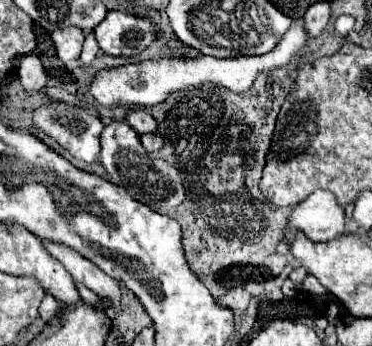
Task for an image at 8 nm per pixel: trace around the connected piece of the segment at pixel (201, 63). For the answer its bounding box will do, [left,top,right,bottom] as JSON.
[90,22,308,108]

